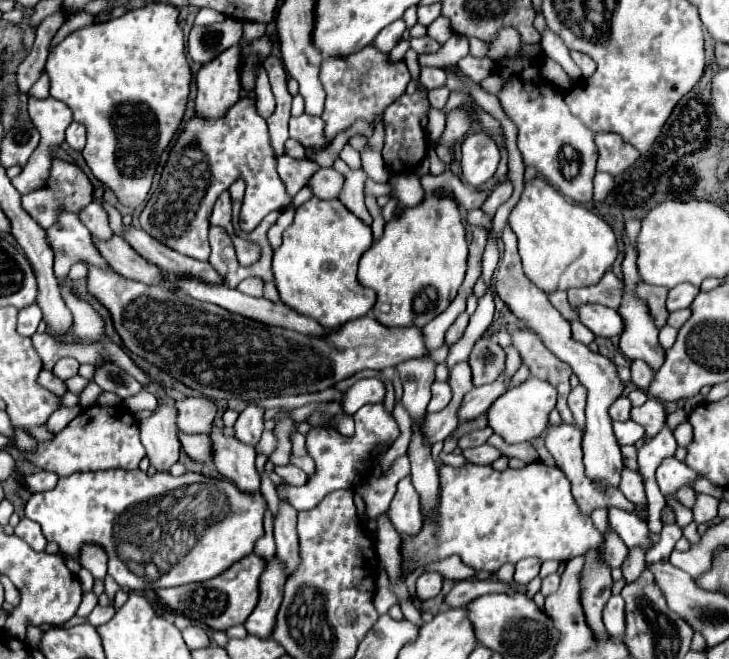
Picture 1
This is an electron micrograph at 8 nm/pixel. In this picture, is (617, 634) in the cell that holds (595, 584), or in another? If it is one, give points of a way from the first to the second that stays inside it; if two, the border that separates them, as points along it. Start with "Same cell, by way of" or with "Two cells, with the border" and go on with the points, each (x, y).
Two cells, with the border (609, 639), (609, 634), (606, 630), (603, 621), (603, 611), (605, 610), (608, 600), (613, 595)

